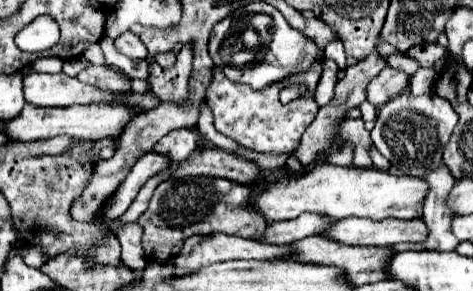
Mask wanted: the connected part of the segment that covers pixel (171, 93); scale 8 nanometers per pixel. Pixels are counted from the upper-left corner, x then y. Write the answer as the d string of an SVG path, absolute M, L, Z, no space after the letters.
M192 43L183 44L172 68L162 69L158 63L150 65L150 89L152 93L164 101L174 105L186 105L188 103L188 79L192 69L192 57L194 49Z

